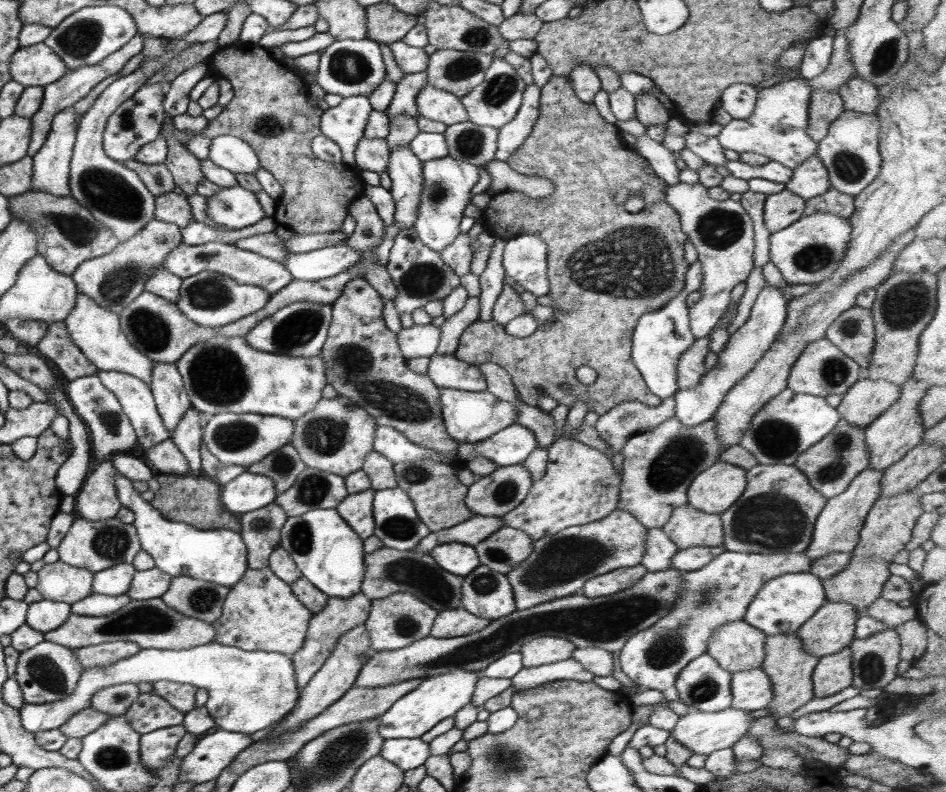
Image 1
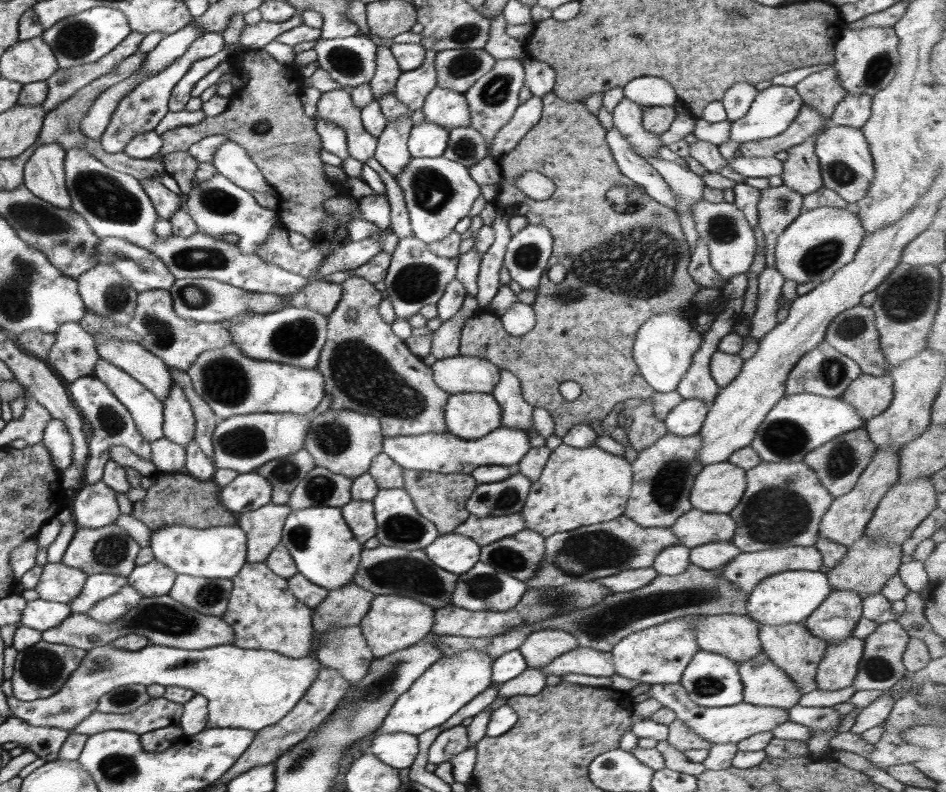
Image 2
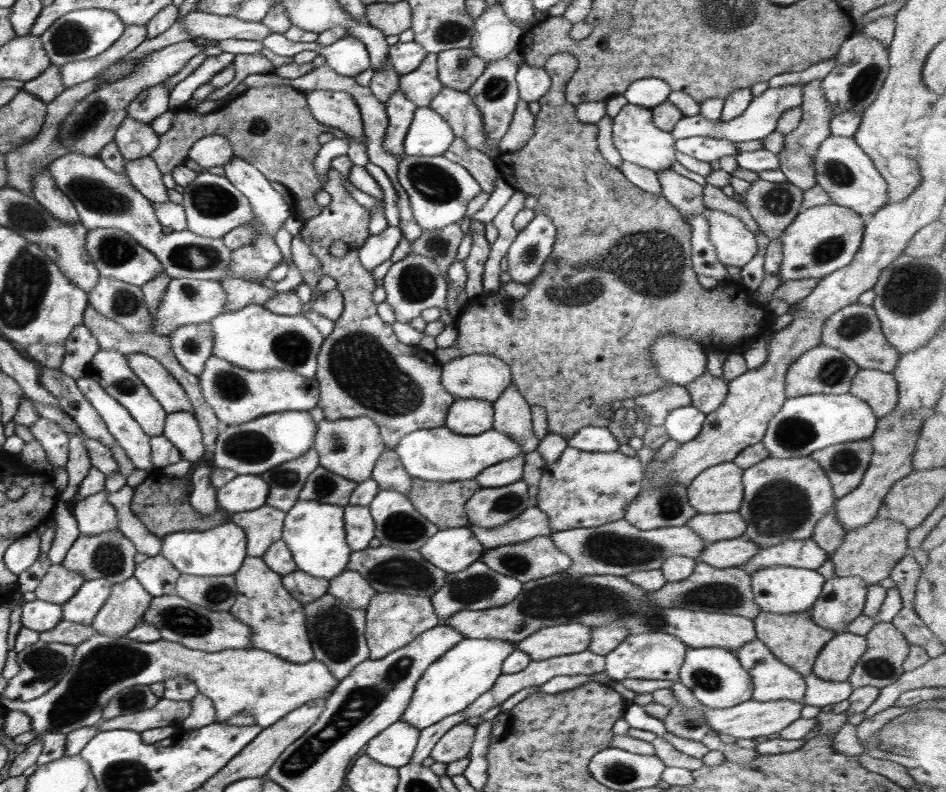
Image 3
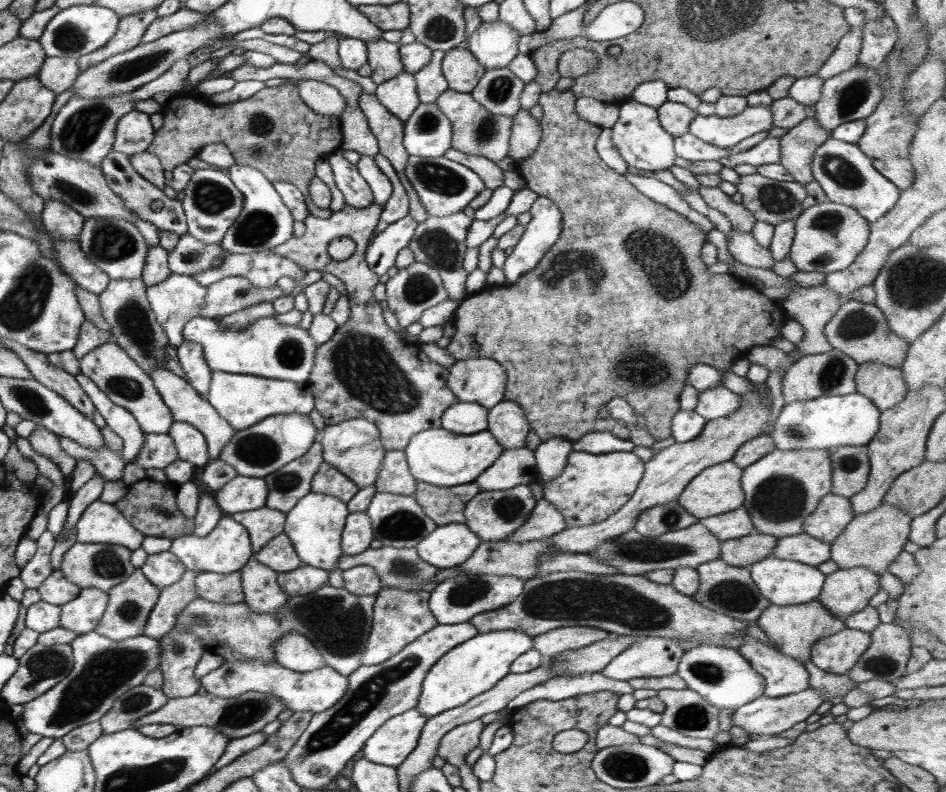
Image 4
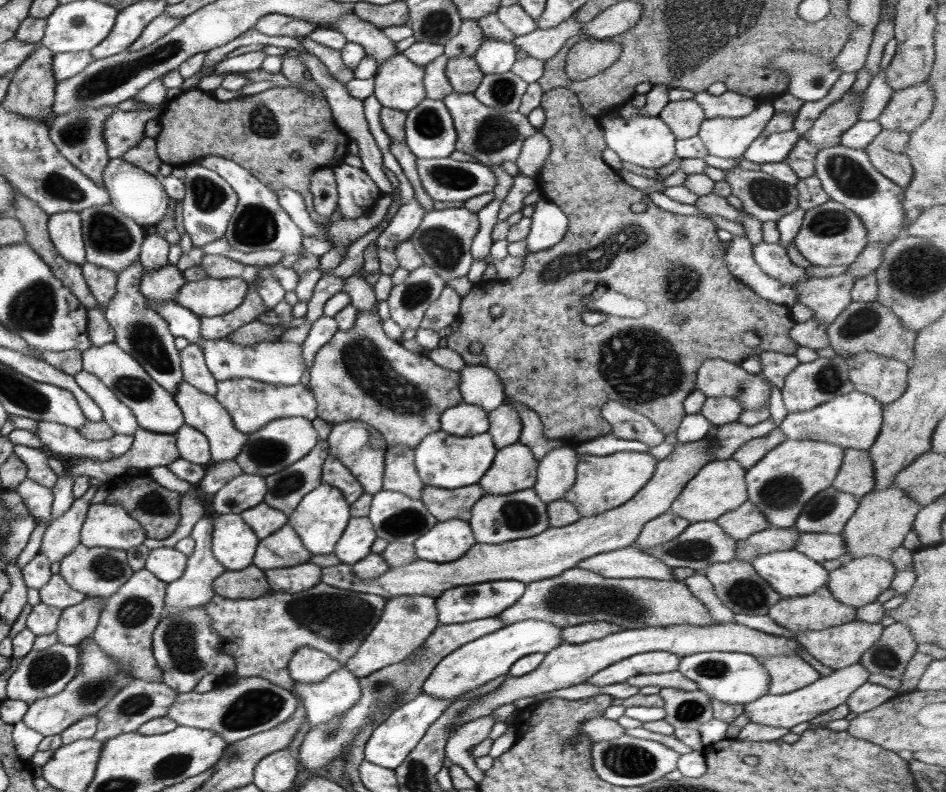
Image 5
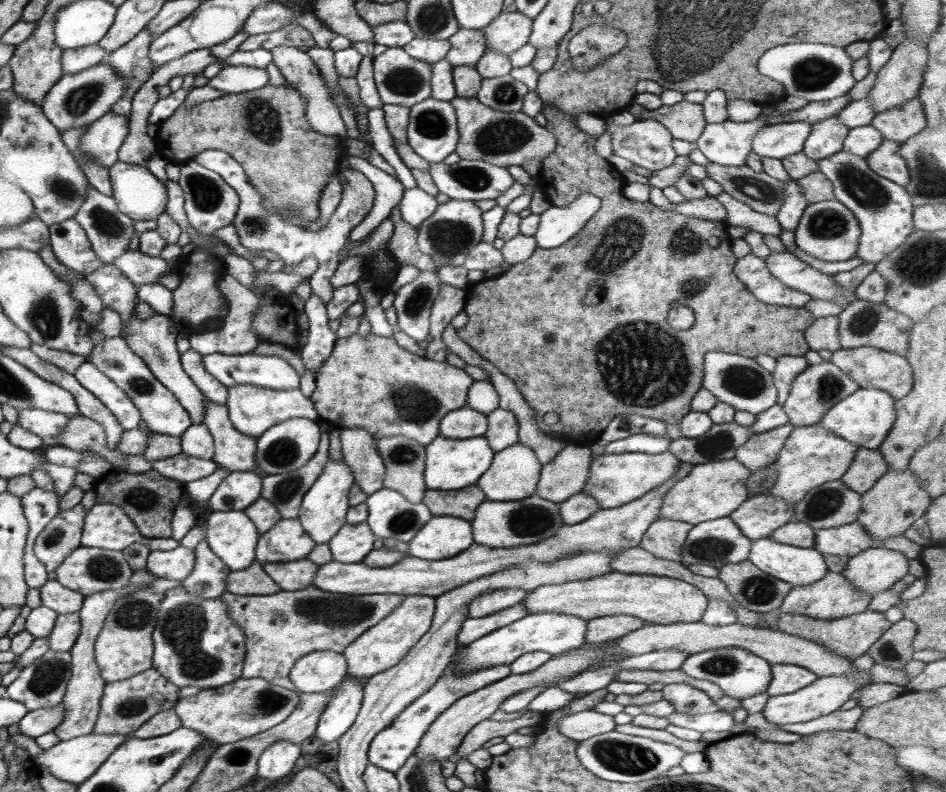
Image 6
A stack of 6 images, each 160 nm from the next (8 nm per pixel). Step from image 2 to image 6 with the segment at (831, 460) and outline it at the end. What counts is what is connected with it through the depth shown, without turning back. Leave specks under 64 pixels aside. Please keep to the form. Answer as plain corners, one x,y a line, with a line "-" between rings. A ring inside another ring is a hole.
860,447
840,479
850,490
863,495
888,471
889,466
881,451

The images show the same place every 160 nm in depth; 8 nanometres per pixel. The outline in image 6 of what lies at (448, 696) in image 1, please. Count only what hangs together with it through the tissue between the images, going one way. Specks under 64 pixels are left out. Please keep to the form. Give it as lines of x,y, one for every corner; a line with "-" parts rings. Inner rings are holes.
555,612
528,614
512,624
507,624
471,642
461,652
461,657
456,662
452,662
455,663
453,668
457,674
463,674
463,672
474,672
479,668
490,668
500,664
509,665
528,652
540,651
559,655
570,649
577,649
585,643
588,621
580,616
556,614

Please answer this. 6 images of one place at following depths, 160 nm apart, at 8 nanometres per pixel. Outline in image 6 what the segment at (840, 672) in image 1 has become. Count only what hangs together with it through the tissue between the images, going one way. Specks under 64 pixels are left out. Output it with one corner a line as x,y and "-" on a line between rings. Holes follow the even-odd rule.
866,610
864,612
853,614
852,616
843,616
838,619
822,620
821,618
810,618
802,614
786,614
780,612
778,615
777,629
788,634
814,641
822,645
830,652
853,660
864,655
893,624
884,617
884,612
874,612

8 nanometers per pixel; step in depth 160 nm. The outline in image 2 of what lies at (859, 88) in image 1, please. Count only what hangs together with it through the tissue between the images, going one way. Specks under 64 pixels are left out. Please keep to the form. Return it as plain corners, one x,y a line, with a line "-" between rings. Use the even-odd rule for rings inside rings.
868,95
843,96
843,99
836,105
835,111
829,118
831,125
862,128
870,118
872,97

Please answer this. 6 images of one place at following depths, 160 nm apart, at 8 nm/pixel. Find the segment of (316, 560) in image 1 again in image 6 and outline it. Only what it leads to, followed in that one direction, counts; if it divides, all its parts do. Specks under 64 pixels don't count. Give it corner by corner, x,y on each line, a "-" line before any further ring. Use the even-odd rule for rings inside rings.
331,460
326,463
322,474
314,481
314,484
307,490
303,496
298,520
302,524
302,529
310,535
315,544
324,544
332,539
344,527
349,503
348,493
355,483
352,469
344,460

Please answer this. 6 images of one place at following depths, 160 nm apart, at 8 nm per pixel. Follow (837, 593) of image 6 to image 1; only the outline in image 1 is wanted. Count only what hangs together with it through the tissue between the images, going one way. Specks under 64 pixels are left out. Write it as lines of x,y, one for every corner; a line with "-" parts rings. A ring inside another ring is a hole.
796,633
767,635
765,659
760,667
773,684
773,699
768,706
772,717
778,719
781,716
790,716
794,710
813,699
812,675
819,658
820,656
814,656
805,651

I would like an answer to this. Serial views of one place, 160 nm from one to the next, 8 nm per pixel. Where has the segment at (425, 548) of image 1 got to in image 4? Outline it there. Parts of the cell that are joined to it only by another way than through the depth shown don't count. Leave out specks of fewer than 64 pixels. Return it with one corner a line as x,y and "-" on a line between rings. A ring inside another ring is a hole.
546,499
539,500
522,528
505,538
508,542
526,542
542,540
554,536
566,529
566,523
559,510

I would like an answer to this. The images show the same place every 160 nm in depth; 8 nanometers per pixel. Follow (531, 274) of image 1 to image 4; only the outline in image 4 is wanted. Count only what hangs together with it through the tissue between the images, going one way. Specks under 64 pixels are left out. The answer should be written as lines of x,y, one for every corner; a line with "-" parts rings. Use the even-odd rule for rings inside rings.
539,196
529,211
531,220
503,269
508,285
516,283
526,272
534,271
544,254
556,244
562,230
561,212
549,198

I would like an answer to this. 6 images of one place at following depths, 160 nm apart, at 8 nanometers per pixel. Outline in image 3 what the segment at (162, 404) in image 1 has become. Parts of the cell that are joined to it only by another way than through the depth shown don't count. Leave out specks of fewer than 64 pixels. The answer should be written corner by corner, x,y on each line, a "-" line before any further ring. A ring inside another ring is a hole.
191,412
167,413
163,435
180,451
184,460
196,462
203,457
203,436
196,417

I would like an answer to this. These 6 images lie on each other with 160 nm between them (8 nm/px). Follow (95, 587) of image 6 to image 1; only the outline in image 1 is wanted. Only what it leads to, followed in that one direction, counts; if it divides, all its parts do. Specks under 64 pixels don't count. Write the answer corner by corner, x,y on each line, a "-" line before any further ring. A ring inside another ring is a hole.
77,515
69,532
57,547
60,561
73,567
88,569
93,573
116,564
131,563
140,549
141,542
132,523
125,524
116,517
91,521

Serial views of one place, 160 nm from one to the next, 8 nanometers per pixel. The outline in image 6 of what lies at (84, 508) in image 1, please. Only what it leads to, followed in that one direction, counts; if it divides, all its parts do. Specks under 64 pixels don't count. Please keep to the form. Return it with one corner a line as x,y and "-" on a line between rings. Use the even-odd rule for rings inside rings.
96,503
87,511
81,537
82,547
123,551
135,542
146,544
146,537
139,534
133,520
119,506

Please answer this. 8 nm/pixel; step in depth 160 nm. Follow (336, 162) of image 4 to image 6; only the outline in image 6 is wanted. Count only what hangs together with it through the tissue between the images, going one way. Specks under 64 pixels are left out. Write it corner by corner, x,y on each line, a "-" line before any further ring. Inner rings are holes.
204,150
193,156
193,159
209,168
212,172
217,172
239,196
239,207
233,225
238,234
240,244
251,252
273,251
280,255
284,262
284,269
295,266
306,258
314,257
318,261
318,270
314,272
310,279
313,295
318,297
324,305
333,298
332,276
339,266
339,251
349,241
350,231
360,224
370,209
373,207
375,199
375,188
372,182
354,169
339,171
336,176
341,182
342,198
335,213
326,220
321,230
308,230
302,226
295,225
291,220
273,213
270,209
265,209
262,204
262,195
252,186
246,171
242,165
226,151

